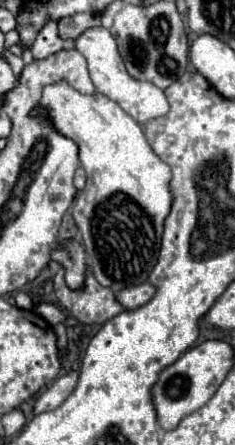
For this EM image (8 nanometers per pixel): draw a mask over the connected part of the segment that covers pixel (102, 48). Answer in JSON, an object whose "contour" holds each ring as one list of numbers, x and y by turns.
{"contour":[[90,27,80,37,74,39,74,45,88,61,88,71,90,71,92,83,96,85,96,91,110,97,112,101,116,101,132,119,136,119,138,123,146,123,150,119,156,119,156,117,162,117,168,113,170,107,168,107,168,101,166,101,162,89,158,89,154,83,138,81,128,75,128,71,122,63,122,57,118,55,118,47,114,43,114,37,110,35,108,29]]}

